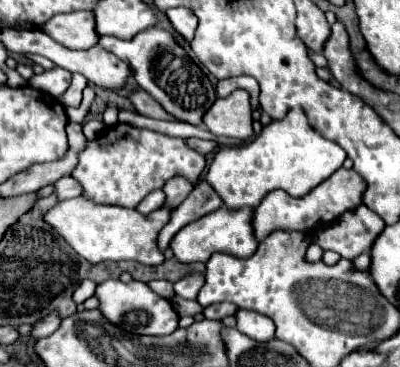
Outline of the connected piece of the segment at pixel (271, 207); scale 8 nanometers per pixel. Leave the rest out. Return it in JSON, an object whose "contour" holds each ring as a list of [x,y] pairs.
{"contour":[[[337,169],[329,179],[325,179],[321,185],[317,185],[311,193],[303,195],[303,199],[291,199],[291,195],[283,193],[283,191],[271,191],[271,195],[267,195],[263,199],[263,203],[253,211],[253,235],[257,241],[263,241],[271,231],[285,227],[285,231],[311,231],[313,227],[321,227],[331,223],[335,217],[339,217],[343,211],[349,211],[351,207],[361,205],[361,195],[365,191],[365,181],[361,175],[357,175],[353,169]]]}

